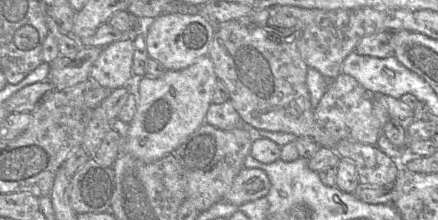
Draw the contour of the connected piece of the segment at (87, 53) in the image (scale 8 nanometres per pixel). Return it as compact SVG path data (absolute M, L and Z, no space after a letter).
M82 47L74 59L59 56L50 63L45 81L52 83L56 90L73 87L90 78L91 67L100 55L103 47Z

